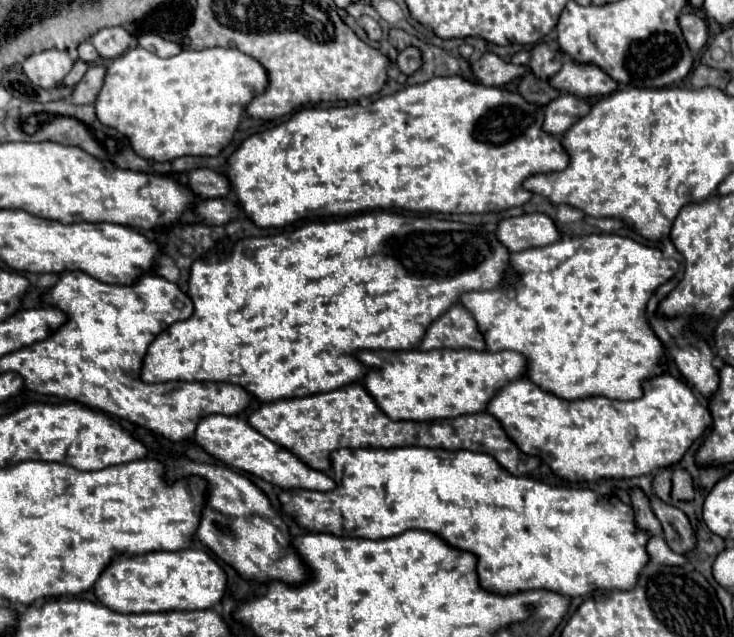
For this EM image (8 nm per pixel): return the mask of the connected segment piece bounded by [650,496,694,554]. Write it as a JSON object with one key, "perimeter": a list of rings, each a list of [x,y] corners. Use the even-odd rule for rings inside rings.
{"perimeter":[[[650,496],[650,506],[664,528],[664,538],[666,538],[666,544],[670,546],[670,550],[674,550],[678,554],[686,554],[686,550],[690,550],[690,546],[694,546],[694,530],[688,522],[686,514],[682,510],[674,508],[672,504],[662,502],[658,496]]]}

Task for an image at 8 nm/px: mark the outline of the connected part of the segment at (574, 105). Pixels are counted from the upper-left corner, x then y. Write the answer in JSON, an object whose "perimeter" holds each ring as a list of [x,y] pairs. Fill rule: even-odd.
{"perimeter":[[[562,94],[544,106],[542,130],[554,138],[560,138],[582,114],[590,110],[590,104],[578,96]]]}

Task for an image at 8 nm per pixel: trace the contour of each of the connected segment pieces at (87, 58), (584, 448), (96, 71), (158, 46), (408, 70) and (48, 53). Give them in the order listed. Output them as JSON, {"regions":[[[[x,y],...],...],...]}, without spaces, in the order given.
{"regions":[[[[82,42],[78,46],[78,52],[80,52],[80,60],[84,60],[86,64],[94,64],[100,60],[100,54],[96,52],[96,48],[92,46],[92,42]]],[[[660,374],[644,380],[644,396],[638,400],[622,402],[604,396],[592,396],[584,400],[562,400],[550,392],[540,390],[528,378],[518,378],[508,382],[498,390],[498,394],[488,402],[486,412],[498,418],[500,426],[506,430],[508,438],[530,456],[538,456],[550,466],[554,476],[566,482],[594,482],[600,478],[634,478],[642,474],[652,474],[658,468],[666,468],[678,462],[690,444],[710,426],[712,418],[708,408],[704,408],[692,394],[692,390],[670,374]]],[[[90,66],[84,78],[74,86],[70,102],[72,104],[92,104],[102,88],[102,74],[106,72],[104,66]]],[[[148,32],[148,34],[138,36],[138,44],[140,44],[142,48],[146,48],[146,50],[158,54],[158,56],[162,56],[162,58],[168,58],[168,56],[174,56],[174,54],[180,52],[180,44],[168,42],[168,40],[160,38],[160,36],[154,34],[154,32]]],[[[410,48],[410,50],[404,50],[398,54],[398,60],[396,60],[396,66],[402,74],[410,76],[414,74],[414,70],[418,70],[418,66],[422,64],[422,56],[418,54],[418,50]]],[[[44,50],[40,54],[32,54],[24,60],[24,74],[42,88],[54,88],[62,84],[62,78],[70,72],[72,60],[66,52],[60,50]]]]}

